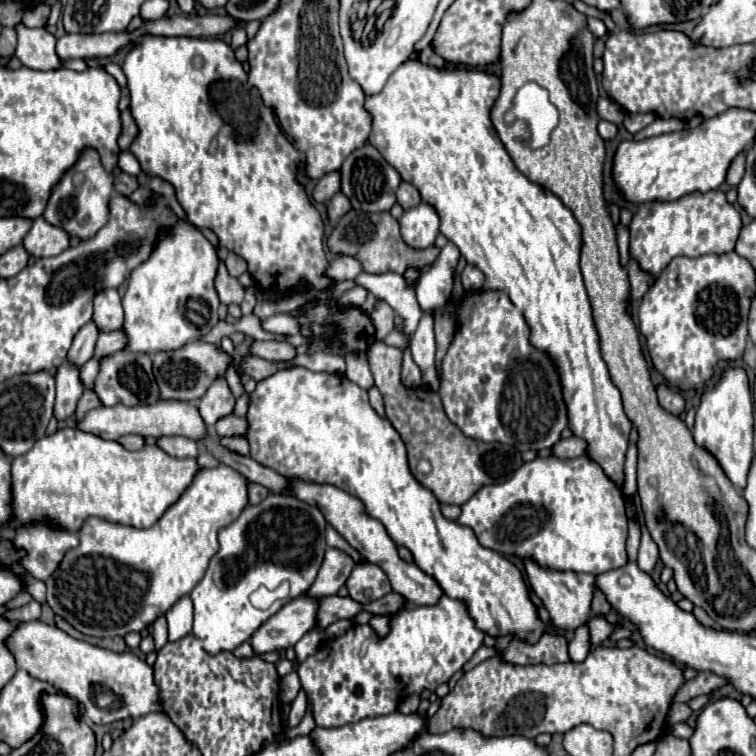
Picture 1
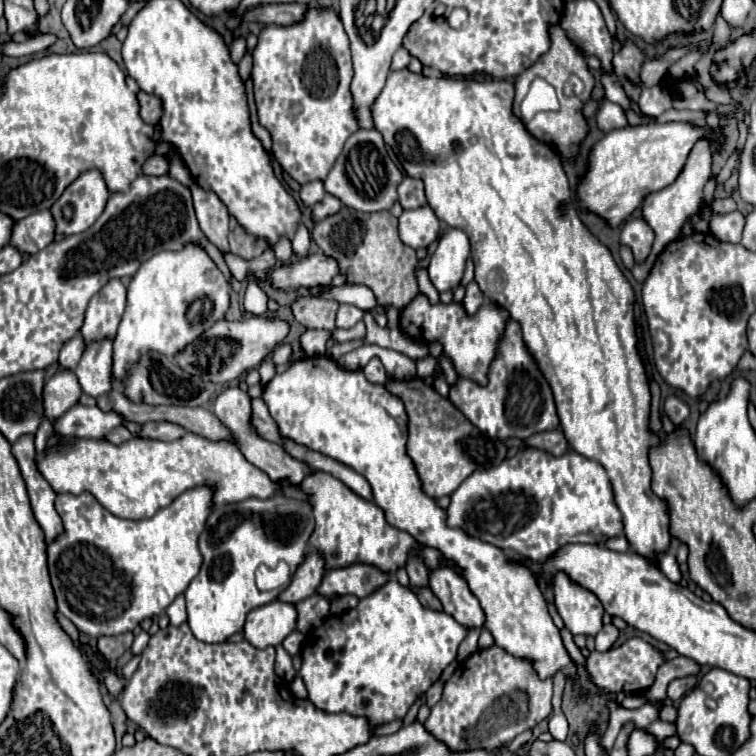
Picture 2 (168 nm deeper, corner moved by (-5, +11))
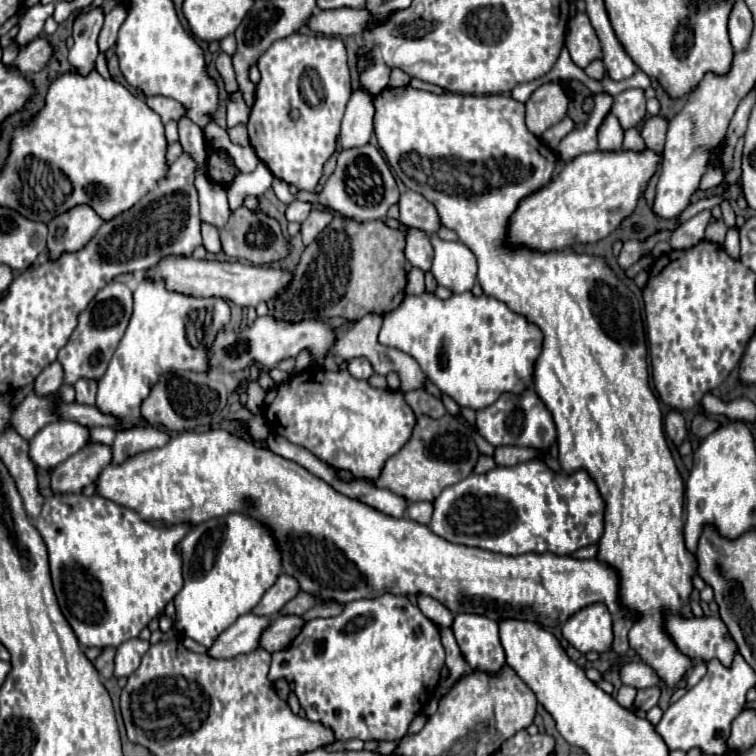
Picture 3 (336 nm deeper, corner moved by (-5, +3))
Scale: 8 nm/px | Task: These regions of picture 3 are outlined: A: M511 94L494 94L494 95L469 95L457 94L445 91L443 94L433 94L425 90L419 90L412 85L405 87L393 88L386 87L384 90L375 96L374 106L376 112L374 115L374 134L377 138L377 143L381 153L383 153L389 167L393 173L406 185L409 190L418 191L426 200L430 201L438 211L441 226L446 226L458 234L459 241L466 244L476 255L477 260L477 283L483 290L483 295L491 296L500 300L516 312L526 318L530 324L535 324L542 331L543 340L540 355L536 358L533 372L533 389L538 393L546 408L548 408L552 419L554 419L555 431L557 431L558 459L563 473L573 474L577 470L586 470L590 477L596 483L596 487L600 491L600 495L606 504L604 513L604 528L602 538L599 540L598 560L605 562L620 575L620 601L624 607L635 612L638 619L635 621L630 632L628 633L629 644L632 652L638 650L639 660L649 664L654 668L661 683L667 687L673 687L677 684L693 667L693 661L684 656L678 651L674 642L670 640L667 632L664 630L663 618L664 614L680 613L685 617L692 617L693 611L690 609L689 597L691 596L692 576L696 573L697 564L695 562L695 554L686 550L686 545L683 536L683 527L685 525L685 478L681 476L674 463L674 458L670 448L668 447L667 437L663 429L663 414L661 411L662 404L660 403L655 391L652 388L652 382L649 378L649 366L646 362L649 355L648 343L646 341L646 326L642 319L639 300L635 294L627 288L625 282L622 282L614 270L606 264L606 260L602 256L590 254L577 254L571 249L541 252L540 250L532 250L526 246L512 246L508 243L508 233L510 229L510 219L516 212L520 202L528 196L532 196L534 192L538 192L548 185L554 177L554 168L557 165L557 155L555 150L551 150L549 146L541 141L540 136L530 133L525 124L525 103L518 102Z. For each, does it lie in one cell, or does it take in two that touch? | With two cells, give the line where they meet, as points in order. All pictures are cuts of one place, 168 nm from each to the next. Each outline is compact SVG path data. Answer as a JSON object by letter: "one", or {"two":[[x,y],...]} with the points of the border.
{"A":"one"}

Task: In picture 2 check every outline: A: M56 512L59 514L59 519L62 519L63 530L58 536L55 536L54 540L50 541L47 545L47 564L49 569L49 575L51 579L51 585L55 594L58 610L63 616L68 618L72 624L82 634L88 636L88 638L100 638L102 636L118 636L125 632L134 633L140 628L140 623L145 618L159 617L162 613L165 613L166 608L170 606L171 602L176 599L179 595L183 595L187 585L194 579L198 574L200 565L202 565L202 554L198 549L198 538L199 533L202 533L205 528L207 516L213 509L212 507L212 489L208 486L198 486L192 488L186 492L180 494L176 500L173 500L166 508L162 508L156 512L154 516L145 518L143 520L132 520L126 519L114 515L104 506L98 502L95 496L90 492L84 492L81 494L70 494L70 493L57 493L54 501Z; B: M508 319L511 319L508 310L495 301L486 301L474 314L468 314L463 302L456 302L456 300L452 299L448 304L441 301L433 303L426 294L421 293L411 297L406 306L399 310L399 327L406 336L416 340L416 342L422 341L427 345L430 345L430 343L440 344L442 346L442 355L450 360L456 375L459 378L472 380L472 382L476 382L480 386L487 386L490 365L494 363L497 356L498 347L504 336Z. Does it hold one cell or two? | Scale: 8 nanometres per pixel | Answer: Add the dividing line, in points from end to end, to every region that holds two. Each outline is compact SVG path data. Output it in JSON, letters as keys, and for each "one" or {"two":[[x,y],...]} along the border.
{"A":"one","B":"one"}

